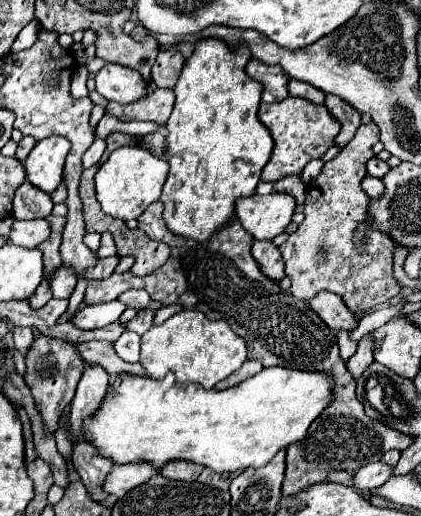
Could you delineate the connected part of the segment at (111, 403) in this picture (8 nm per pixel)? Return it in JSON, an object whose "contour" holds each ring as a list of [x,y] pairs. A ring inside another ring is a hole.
{"contour":[[[279,366],[263,368],[259,374],[227,390],[205,390],[197,384],[177,384],[173,380],[173,374],[169,374],[165,380],[151,380],[125,372],[123,382],[115,394],[107,392],[99,412],[85,420],[83,436],[97,446],[101,456],[113,460],[115,464],[121,464],[111,470],[103,486],[105,492],[121,498],[131,488],[151,480],[151,476],[157,474],[155,468],[161,470],[161,466],[169,460],[189,460],[219,474],[245,470],[249,466],[265,466],[281,448],[303,440],[307,428],[321,416],[327,404],[331,404],[333,386],[335,380],[331,372],[301,372]],[[139,460],[153,462],[155,468],[151,468],[151,464],[125,464]]]}

